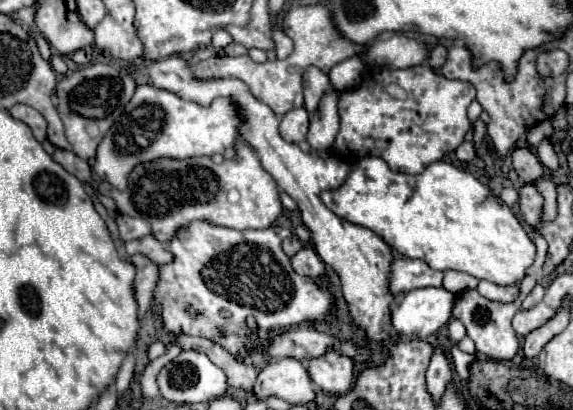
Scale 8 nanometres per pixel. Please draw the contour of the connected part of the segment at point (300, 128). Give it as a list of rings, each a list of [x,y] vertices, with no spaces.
[[[303,106],[297,110],[289,110],[279,124],[279,132],[287,142],[303,144],[309,132],[309,112]]]

